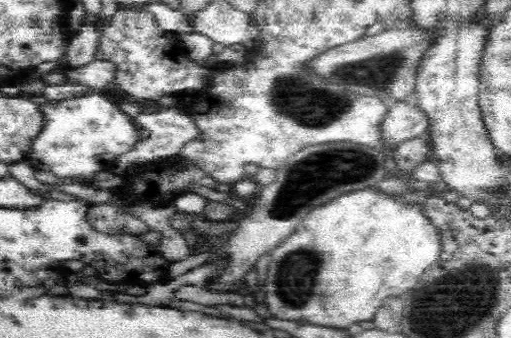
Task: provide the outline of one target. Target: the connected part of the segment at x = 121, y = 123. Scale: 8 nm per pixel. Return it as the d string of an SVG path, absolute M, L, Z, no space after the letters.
M100 90L60 101L48 100L39 108L45 117L44 125L32 140L26 159L35 170L42 169L58 177L74 178L73 182L91 183L97 171L110 171L114 159L134 149L141 140L133 118L122 112Z

